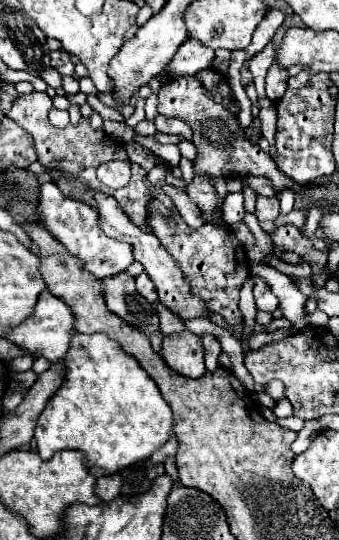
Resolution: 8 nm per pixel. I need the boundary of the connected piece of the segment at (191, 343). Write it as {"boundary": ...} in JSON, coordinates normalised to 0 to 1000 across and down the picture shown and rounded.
{"boundary":[[[563,613],[487,620],[475,661],[510,687],[552,702],[593,702],[611,691],[593,624],[569,620]]]}

